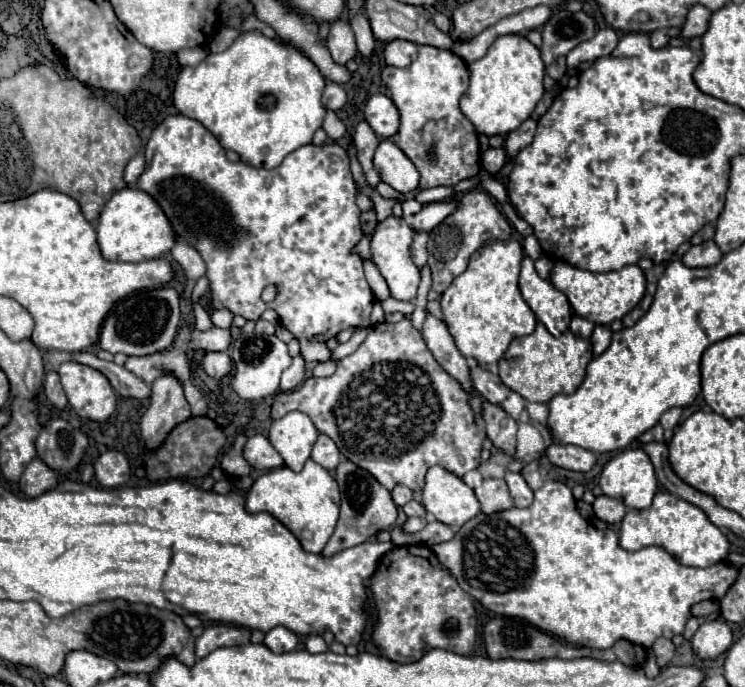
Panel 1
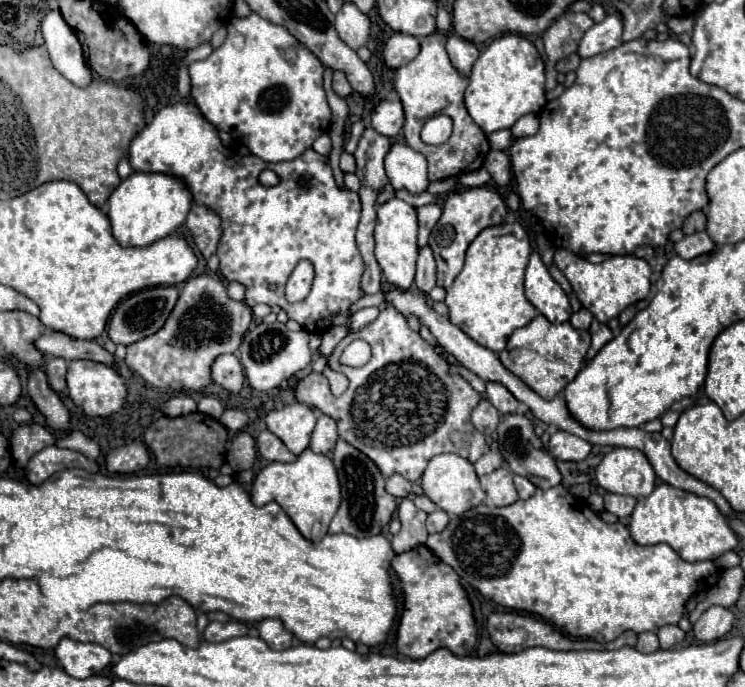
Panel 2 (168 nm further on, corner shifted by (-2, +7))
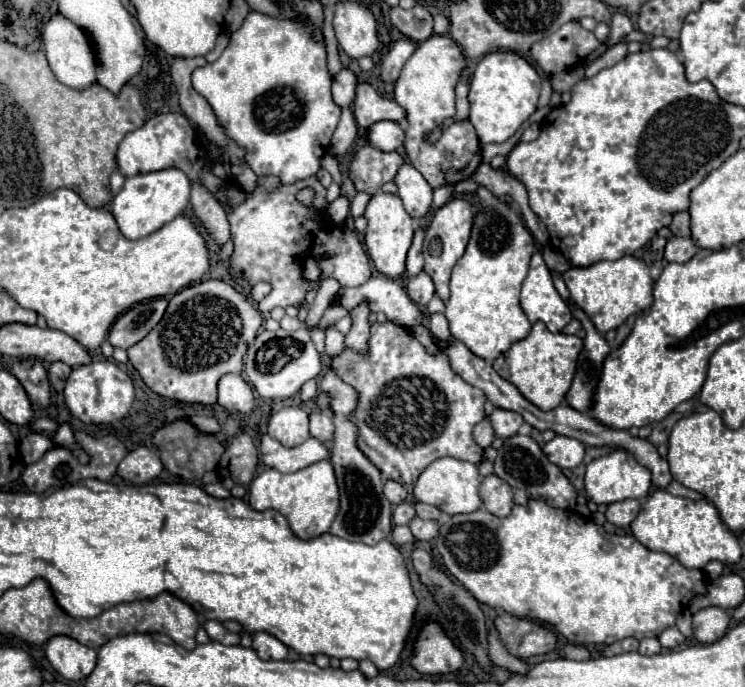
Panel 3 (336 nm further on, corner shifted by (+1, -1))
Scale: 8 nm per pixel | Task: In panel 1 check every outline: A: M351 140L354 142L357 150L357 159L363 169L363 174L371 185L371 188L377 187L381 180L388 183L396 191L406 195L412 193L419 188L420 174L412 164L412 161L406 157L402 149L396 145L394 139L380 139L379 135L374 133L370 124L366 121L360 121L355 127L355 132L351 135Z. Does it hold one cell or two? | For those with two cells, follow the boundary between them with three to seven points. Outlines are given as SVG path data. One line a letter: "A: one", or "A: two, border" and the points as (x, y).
A: two, border (380, 139), (373, 153), (372, 163), (381, 179)

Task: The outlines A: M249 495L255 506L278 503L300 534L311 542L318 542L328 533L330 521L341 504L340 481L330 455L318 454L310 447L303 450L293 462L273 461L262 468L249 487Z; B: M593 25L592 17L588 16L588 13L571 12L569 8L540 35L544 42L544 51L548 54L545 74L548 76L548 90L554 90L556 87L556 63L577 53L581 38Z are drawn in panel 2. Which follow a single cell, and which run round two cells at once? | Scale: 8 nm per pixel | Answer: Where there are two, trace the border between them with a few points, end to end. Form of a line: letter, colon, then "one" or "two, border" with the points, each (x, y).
A: one
B: one

